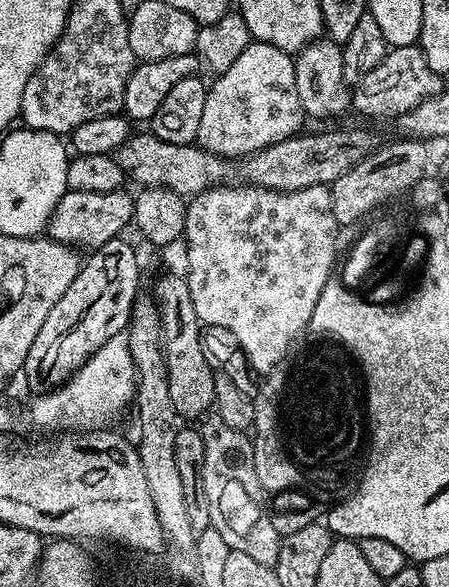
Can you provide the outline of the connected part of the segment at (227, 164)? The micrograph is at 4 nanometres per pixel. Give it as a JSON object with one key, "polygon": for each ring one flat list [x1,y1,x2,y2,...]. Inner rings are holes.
{"polygon":[[355,127,352,131,319,131,316,135,296,133,273,145,263,147,243,158,224,157,205,151,198,145,173,145,161,141,161,137,150,133,132,134,113,153,117,165,121,165,128,180,136,179,143,187,165,187,173,189,180,197,194,197,211,187,250,184,270,191,296,191,310,187,325,187,337,181,341,173,347,173,354,163,371,155,381,146,371,131]]}

